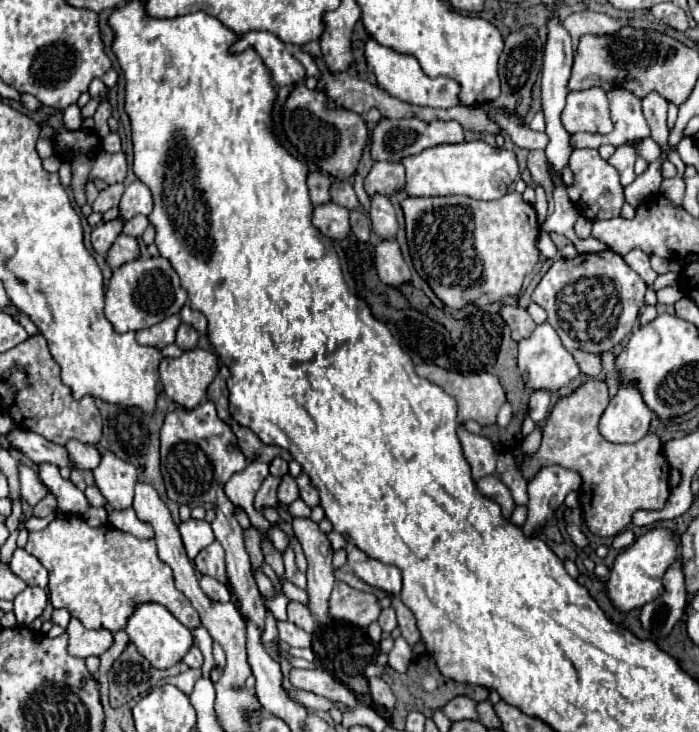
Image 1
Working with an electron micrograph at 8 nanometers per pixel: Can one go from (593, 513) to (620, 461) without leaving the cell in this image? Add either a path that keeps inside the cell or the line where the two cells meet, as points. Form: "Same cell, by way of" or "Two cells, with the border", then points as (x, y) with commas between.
Same cell, by way of (609, 489)

